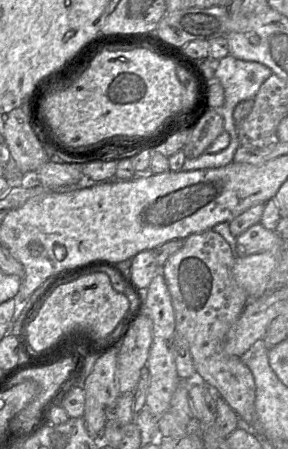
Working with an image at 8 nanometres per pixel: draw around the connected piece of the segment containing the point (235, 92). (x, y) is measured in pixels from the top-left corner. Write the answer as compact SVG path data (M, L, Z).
M231 55L219 60L214 81L218 81L224 89L225 101L220 109L220 113L224 119L224 130L228 132L231 139L233 139L233 137L238 137L236 123L233 118L233 112L236 105L245 100L254 100L261 85L272 75L272 73L272 70L263 64L254 61L240 60Z

